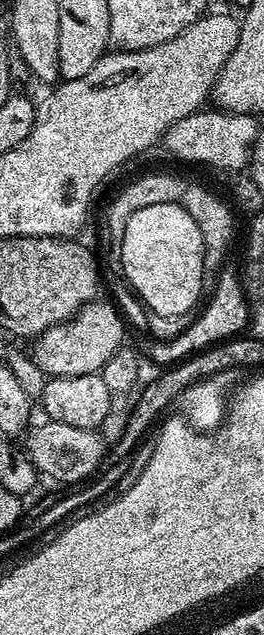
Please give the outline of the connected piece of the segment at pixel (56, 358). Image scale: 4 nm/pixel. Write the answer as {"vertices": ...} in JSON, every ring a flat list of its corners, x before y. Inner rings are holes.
{"vertices":[[101,300,88,301,74,317,69,317,63,323,43,331,41,336,32,342,33,362,46,375,66,377,67,375,100,373,107,359,111,359,111,355,115,355,126,344,125,325,121,322,122,314,118,306,108,305]]}

